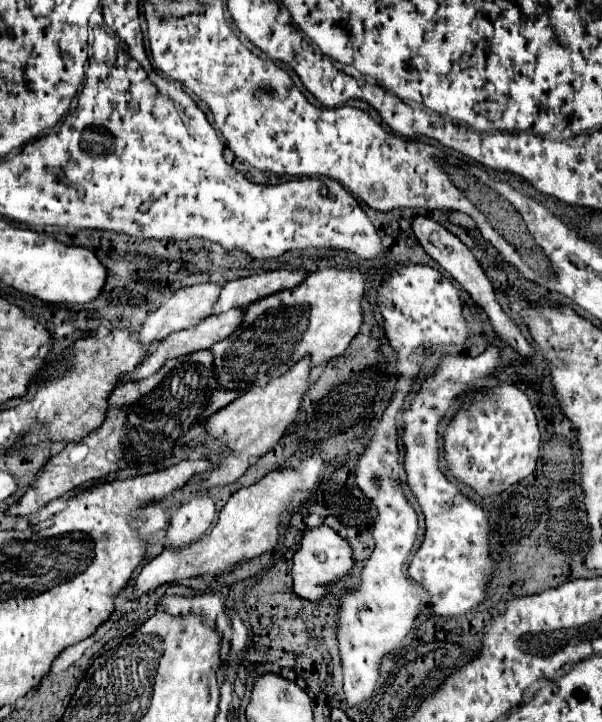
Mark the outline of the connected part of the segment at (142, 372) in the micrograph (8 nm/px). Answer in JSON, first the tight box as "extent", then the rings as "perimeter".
{"extent":[120,308,246,382],"perimeter":[[[232,308],[220,316],[208,316],[206,320],[198,322],[196,326],[192,328],[186,328],[182,332],[176,332],[176,334],[170,334],[166,340],[162,340],[160,344],[152,346],[152,350],[148,352],[146,360],[142,360],[142,364],[138,364],[138,368],[134,372],[128,372],[126,376],[122,376],[120,382],[138,382],[138,380],[144,380],[148,376],[152,376],[154,372],[158,372],[166,360],[172,360],[172,358],[178,358],[178,356],[184,356],[184,354],[192,354],[192,352],[198,352],[198,350],[206,350],[210,348],[212,344],[224,340],[226,336],[230,336],[230,332],[234,332],[238,328],[238,324],[242,322],[242,310],[246,308]]]}

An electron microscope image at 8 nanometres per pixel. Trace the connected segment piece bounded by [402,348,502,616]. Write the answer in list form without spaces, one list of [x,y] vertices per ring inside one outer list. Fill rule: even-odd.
[[[488,348],[476,358],[444,356],[438,368],[424,378],[422,388],[410,406],[402,412],[406,484],[416,496],[426,524],[424,540],[408,566],[408,574],[414,582],[424,586],[430,594],[430,608],[440,616],[466,614],[478,606],[486,596],[486,582],[496,568],[496,562],[488,556],[488,518],[484,510],[464,498],[458,486],[440,472],[436,426],[446,416],[454,398],[466,394],[468,386],[474,386],[476,380],[486,380],[488,372],[498,366],[502,366],[498,348]]]

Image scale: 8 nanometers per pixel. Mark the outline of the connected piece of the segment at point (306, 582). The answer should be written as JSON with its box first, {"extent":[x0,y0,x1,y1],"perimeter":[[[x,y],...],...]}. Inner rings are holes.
{"extent":[292,526,354,602],"perimeter":[[[316,526],[316,528],[304,528],[304,534],[300,538],[300,546],[292,556],[292,588],[298,596],[308,598],[312,602],[320,600],[328,592],[328,584],[340,576],[346,574],[354,566],[354,560],[350,556],[350,546],[346,540],[342,540],[338,534],[334,534],[328,526]]]}

